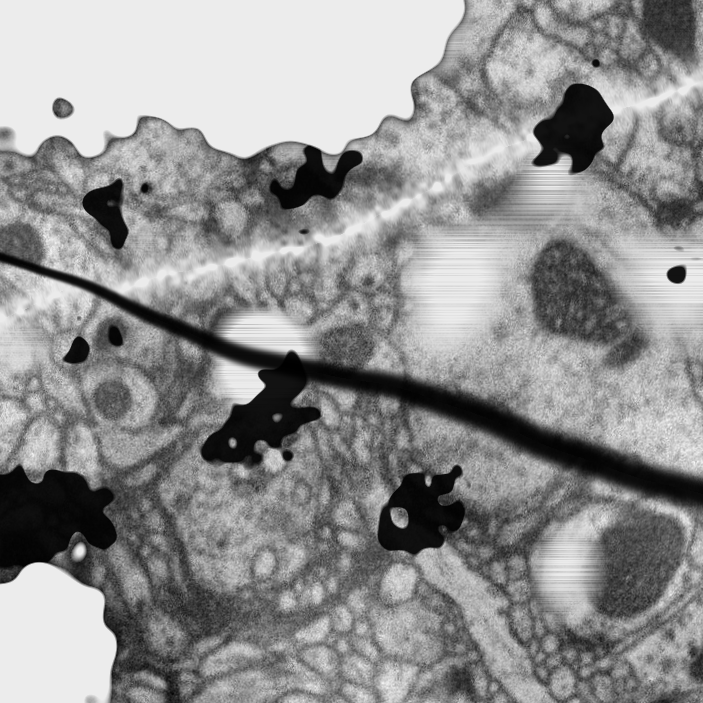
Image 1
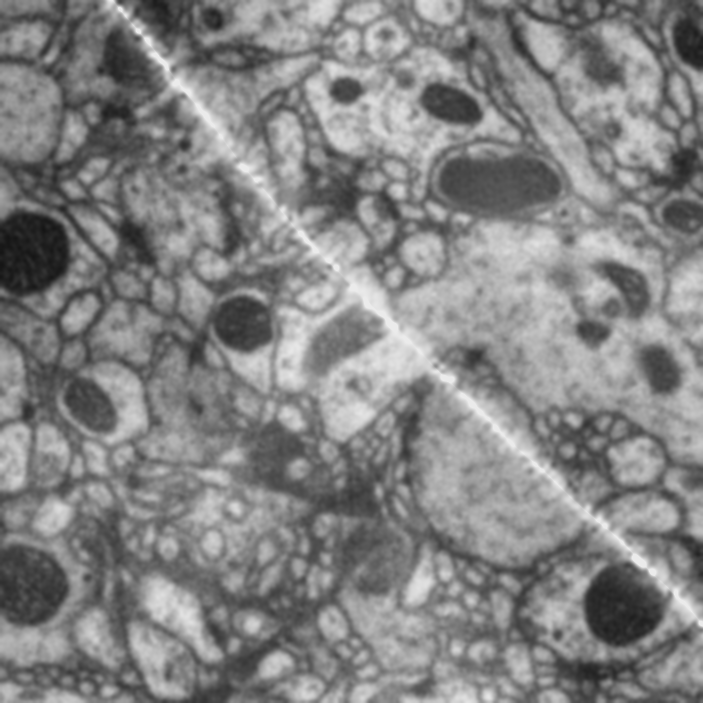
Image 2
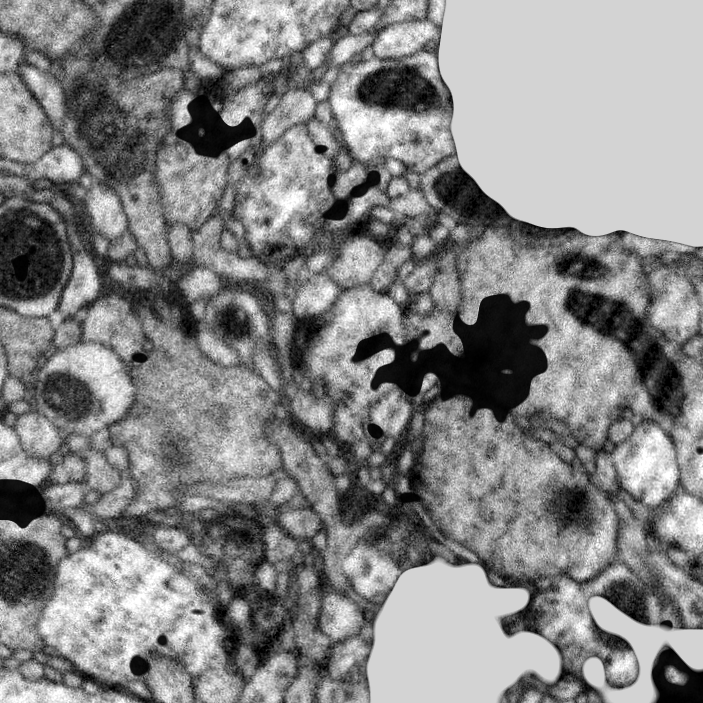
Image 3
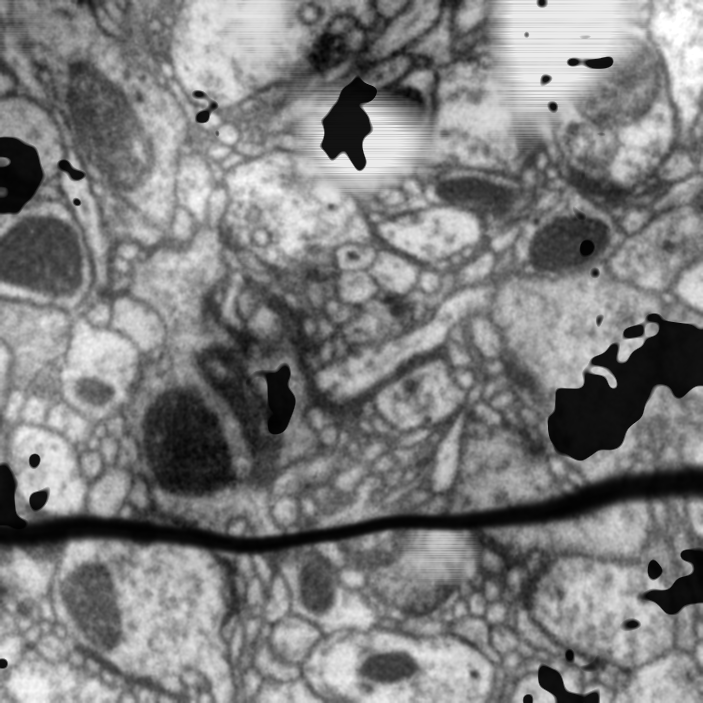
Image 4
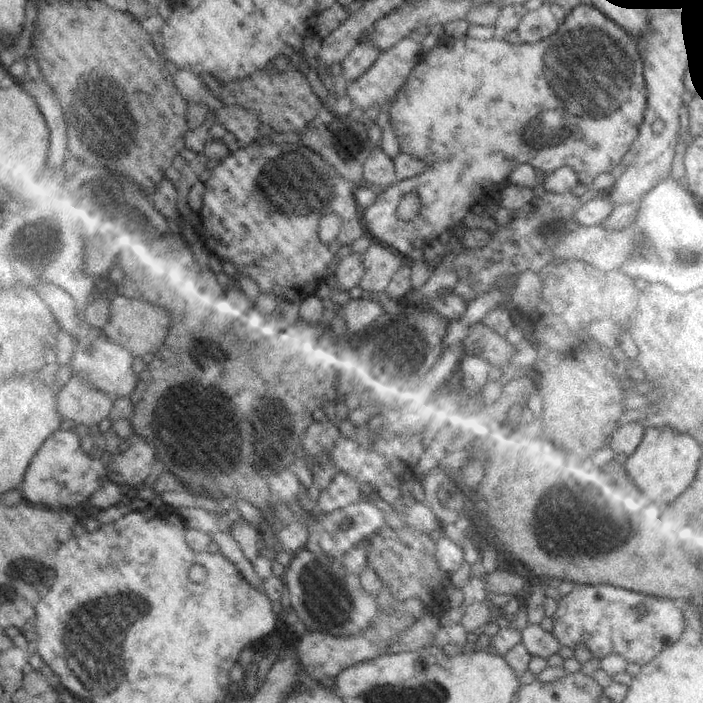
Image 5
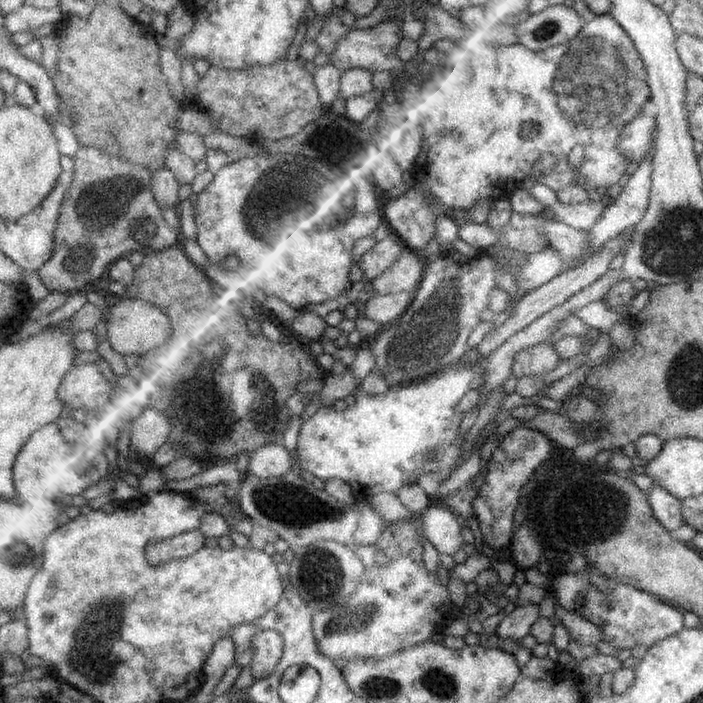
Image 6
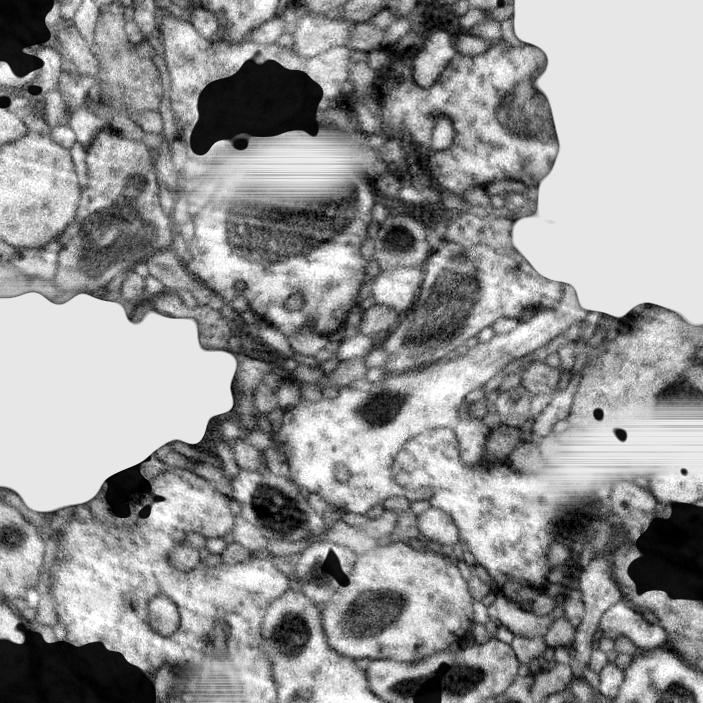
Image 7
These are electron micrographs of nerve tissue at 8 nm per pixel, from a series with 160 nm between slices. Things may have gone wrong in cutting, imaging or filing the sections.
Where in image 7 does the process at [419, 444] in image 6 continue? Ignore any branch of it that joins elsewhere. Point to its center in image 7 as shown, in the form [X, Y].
[363, 429]

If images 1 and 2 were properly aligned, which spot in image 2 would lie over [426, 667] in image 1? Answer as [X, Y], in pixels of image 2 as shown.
[421, 689]

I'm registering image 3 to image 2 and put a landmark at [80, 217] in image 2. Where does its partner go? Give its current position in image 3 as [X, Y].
[73, 214]

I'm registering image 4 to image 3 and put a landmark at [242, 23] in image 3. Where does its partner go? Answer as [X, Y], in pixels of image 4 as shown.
[216, 51]

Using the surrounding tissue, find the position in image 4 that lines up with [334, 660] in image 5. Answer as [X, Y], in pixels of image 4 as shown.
[314, 638]

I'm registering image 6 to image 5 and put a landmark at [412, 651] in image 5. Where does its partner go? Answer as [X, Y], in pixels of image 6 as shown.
[408, 641]

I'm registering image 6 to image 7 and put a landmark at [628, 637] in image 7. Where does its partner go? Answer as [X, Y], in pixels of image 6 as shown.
[656, 634]

